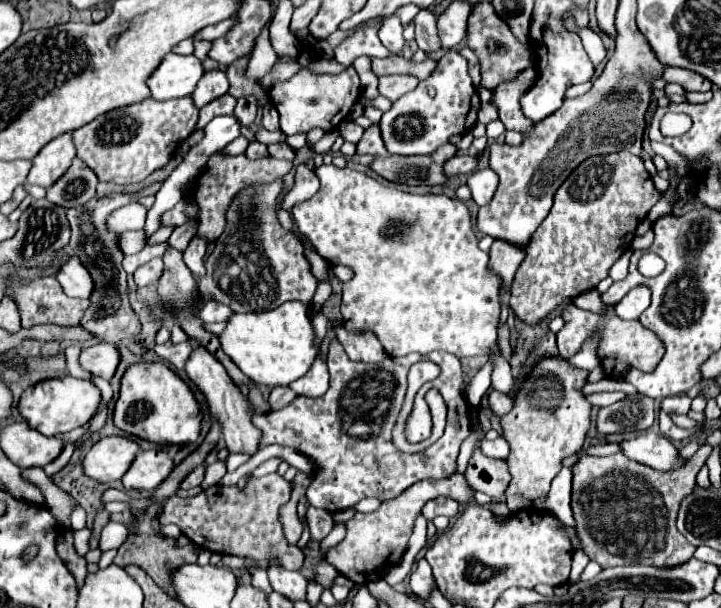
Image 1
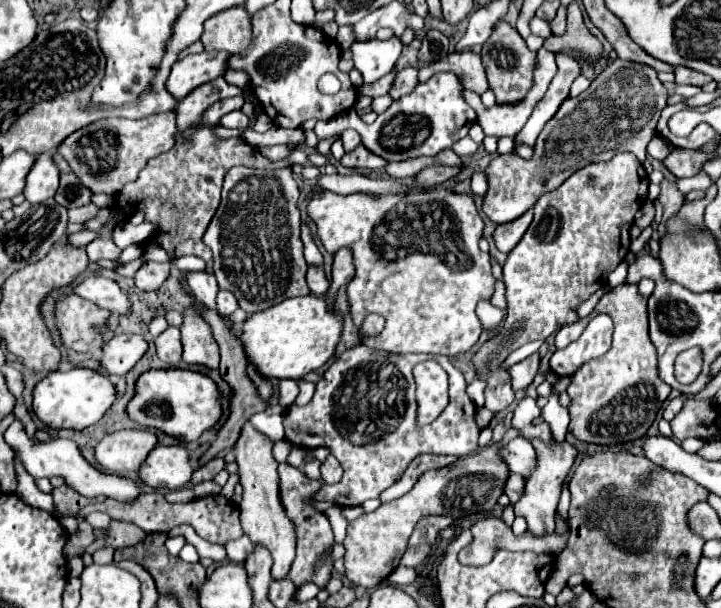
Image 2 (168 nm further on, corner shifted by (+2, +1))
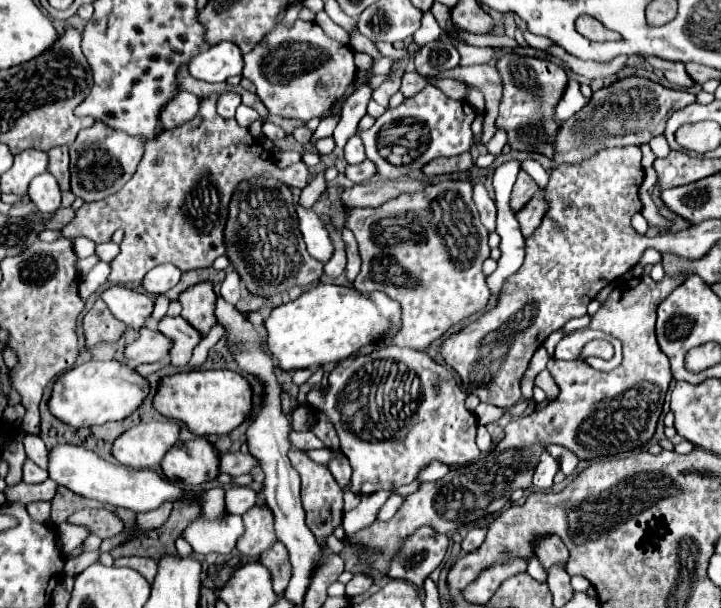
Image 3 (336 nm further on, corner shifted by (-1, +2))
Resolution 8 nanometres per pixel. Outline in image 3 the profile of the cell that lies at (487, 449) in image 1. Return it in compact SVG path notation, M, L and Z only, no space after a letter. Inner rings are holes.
M543 451L543 455L539 457L539 463L535 467L535 473L533 473L533 485L537 489L549 489L553 485L553 477L559 469L559 463L547 453Z

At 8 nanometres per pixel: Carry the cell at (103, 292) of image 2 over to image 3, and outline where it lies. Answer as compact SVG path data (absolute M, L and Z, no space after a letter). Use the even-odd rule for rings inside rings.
M111 285L109 289L101 291L99 297L105 301L105 305L115 317L119 317L125 325L133 329L143 327L143 323L149 319L153 311L151 297L127 289L123 285Z

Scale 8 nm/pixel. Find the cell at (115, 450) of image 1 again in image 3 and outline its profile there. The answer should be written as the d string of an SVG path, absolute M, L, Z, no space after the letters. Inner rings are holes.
M173 421L139 423L115 439L111 455L131 469L157 469L177 437L179 425Z

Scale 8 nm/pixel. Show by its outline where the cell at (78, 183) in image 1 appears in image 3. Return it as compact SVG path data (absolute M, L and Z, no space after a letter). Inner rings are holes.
M55 147L49 155L49 171L57 179L61 191L71 191L71 175L69 175L69 149L67 147Z

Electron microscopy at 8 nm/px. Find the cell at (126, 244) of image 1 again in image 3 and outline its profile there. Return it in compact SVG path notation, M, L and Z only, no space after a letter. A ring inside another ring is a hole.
M77 237L77 239L73 239L73 247L75 247L77 257L87 257L87 255L93 253L95 243L91 239L87 239L87 237Z

